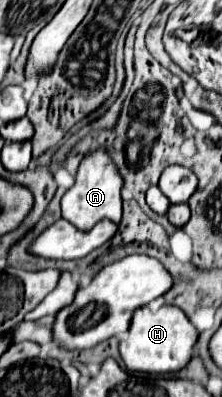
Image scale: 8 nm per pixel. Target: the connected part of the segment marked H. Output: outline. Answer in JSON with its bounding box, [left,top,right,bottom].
[119,306,197,374]

